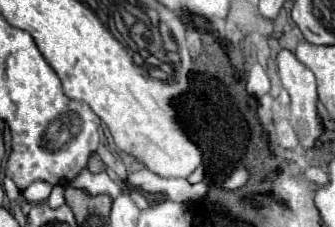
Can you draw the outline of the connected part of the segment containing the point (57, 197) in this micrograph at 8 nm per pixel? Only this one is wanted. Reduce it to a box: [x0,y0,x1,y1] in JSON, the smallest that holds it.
[47,186,65,208]

